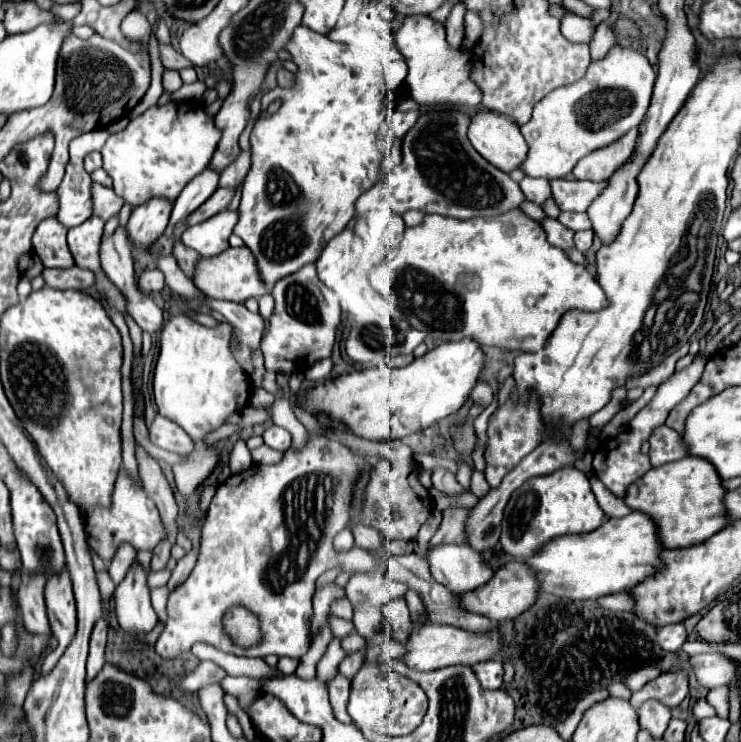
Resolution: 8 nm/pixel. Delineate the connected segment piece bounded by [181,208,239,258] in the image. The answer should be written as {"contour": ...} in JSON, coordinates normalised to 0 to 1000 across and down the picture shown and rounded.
{"contour":[[[301,283],[287,294],[258,305],[247,313],[244,323],[250,332],[266,337],[271,345],[293,345],[309,334],[309,318],[320,302],[320,283]]]}

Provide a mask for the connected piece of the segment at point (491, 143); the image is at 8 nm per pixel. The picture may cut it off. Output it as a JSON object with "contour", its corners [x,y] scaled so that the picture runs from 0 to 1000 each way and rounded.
{"contour":[[[646,148],[638,156],[633,189],[660,221],[679,232],[700,226],[714,205],[714,197],[698,167],[684,156],[660,148]]]}

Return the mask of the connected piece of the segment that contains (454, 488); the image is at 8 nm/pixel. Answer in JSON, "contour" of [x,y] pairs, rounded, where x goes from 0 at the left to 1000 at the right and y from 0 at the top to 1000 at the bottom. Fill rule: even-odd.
{"contour":[[[584,633],[584,655],[592,660],[592,663],[598,663],[598,666],[603,666],[603,668],[611,668],[611,666],[625,666],[628,660],[625,660],[625,655],[614,647],[614,642],[609,639],[609,636],[603,636],[603,633]]]}

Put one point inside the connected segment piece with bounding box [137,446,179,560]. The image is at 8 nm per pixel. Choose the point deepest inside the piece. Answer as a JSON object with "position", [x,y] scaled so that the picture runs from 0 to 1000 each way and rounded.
{"position":[213,659]}

